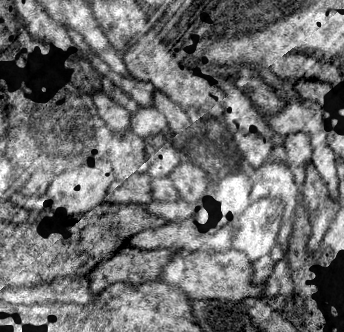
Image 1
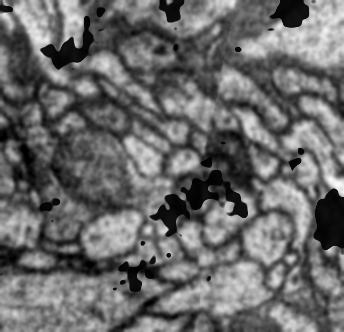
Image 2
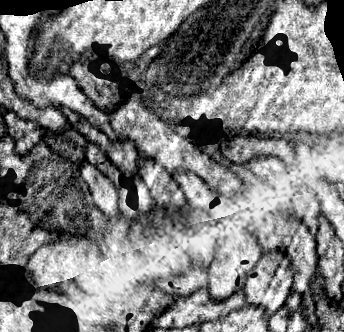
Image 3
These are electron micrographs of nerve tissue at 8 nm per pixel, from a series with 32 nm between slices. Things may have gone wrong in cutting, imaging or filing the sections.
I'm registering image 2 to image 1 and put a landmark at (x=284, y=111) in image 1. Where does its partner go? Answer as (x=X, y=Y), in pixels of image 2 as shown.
(x=288, y=127)

